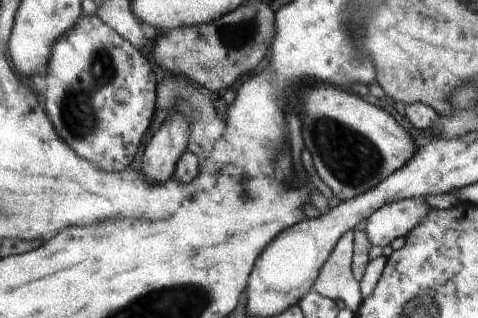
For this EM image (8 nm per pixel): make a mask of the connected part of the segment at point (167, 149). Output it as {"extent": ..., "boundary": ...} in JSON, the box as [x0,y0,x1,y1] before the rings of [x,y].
{"extent":[141,112,191,184],"boundary":[[[181,112],[171,120],[165,120],[149,138],[141,158],[141,172],[153,184],[165,184],[174,178],[175,164],[187,150],[187,138],[191,130],[189,122]]]}

